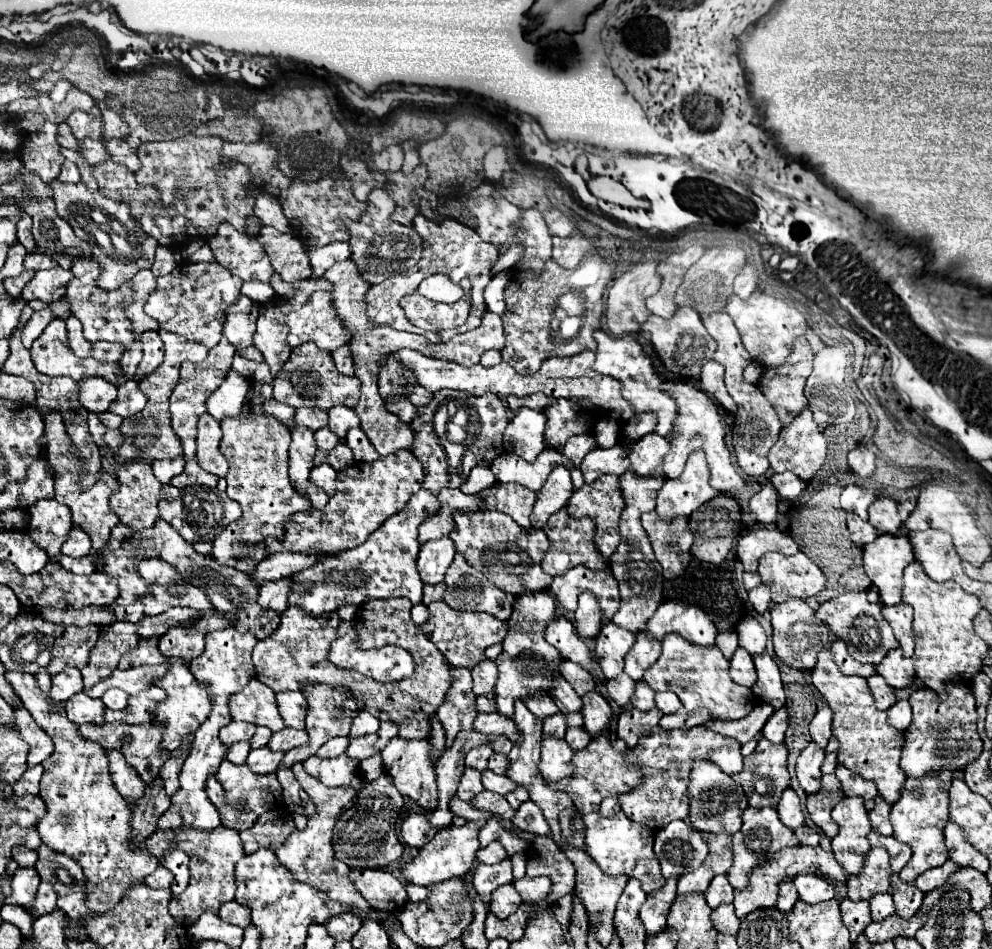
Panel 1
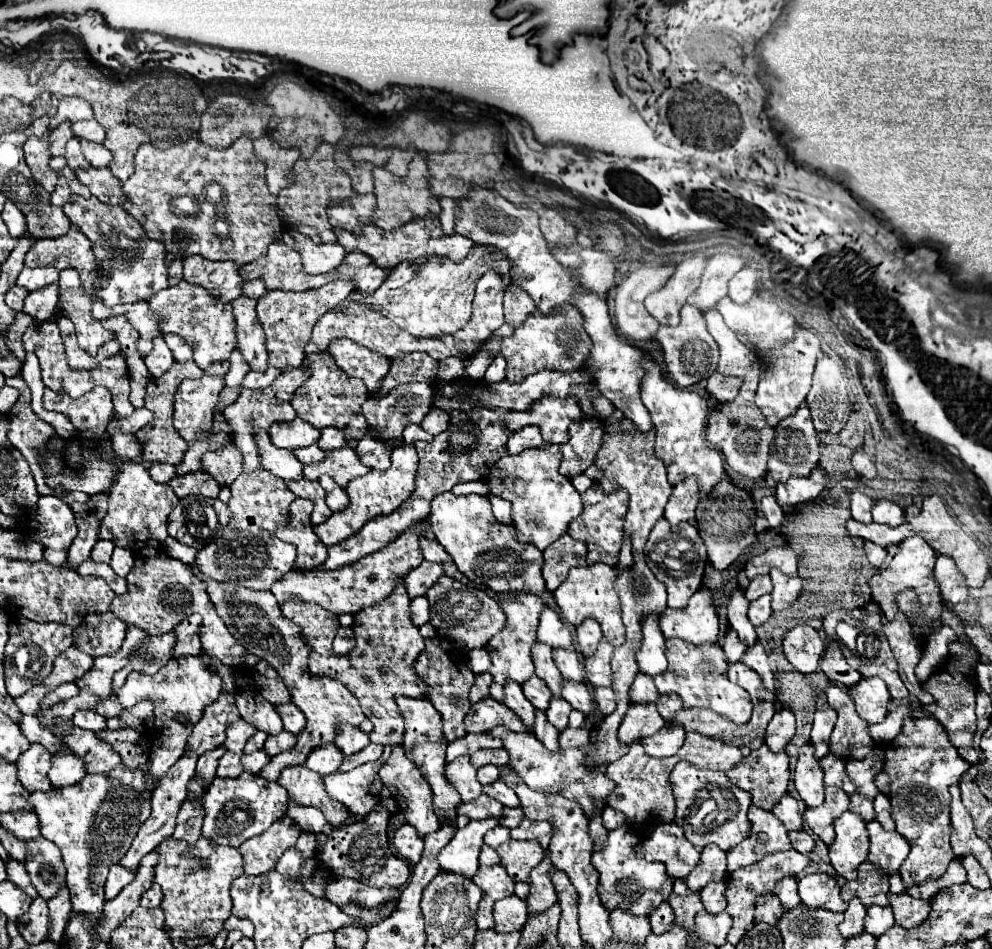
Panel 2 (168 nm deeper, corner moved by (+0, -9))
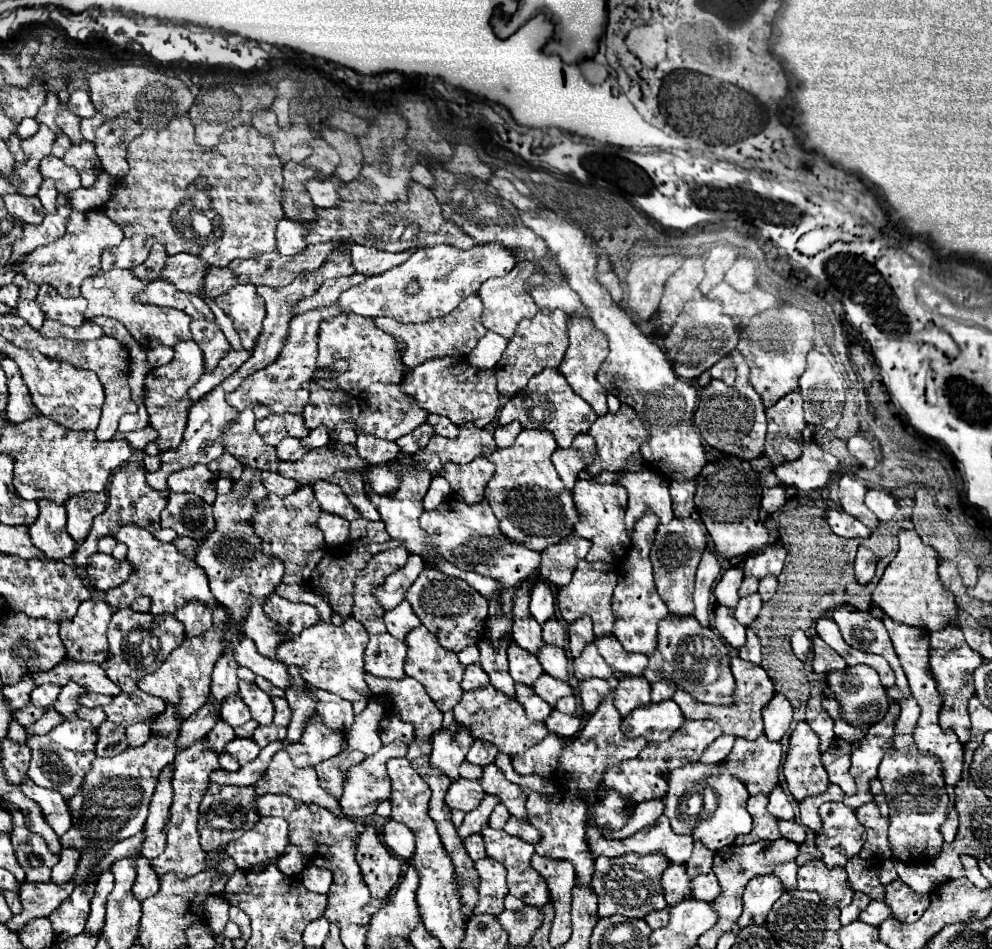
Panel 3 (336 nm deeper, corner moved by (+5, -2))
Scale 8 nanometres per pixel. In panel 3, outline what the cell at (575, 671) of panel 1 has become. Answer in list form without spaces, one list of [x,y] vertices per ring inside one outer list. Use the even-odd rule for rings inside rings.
[[[556,618],[548,620],[548,624],[542,626],[542,636],[544,636],[546,644],[552,644],[558,648],[564,648],[564,644],[566,644],[566,632]]]

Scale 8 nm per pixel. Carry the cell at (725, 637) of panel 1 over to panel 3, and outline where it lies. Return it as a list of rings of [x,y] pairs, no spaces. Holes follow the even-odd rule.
[[[718,606],[714,610],[714,626],[720,632],[720,636],[726,640],[726,644],[734,650],[740,650],[742,644],[746,642],[746,626],[742,626],[728,608]]]

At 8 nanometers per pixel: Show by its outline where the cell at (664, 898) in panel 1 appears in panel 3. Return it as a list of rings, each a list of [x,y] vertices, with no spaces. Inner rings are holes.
[[[664,908],[664,910],[656,910],[656,912],[650,912],[644,920],[648,922],[648,926],[652,928],[652,930],[656,930],[656,928],[662,928],[662,926],[666,926],[668,924],[668,918],[670,918],[670,914],[668,914],[668,908]]]

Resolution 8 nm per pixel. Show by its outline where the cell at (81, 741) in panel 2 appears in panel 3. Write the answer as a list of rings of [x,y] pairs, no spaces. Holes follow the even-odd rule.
[[[48,710],[36,724],[32,724],[30,728],[26,728],[28,732],[36,732],[36,734],[48,734],[52,728],[56,728],[58,724],[62,724],[62,716],[60,716],[60,712],[56,712],[56,710]]]

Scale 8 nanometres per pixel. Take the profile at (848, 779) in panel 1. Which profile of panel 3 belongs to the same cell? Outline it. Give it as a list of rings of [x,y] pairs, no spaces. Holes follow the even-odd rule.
[[[894,702],[890,704],[888,714],[884,720],[880,720],[876,726],[868,730],[868,734],[854,744],[852,748],[852,766],[850,774],[856,780],[858,792],[854,796],[844,798],[844,804],[852,810],[860,808],[862,804],[872,802],[870,794],[870,780],[878,776],[878,764],[884,756],[884,752],[892,746],[892,736],[894,736],[894,722],[900,712],[900,706]]]

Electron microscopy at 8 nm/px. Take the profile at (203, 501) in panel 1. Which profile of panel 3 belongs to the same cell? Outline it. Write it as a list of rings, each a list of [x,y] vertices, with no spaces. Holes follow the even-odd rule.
[[[170,492],[168,508],[162,512],[162,526],[172,528],[178,536],[202,540],[214,528],[212,506],[196,494]]]

